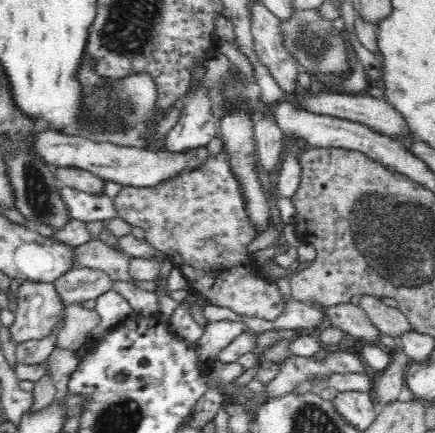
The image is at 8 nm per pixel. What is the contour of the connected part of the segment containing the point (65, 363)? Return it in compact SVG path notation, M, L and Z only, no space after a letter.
M55 348L46 361L46 366L51 371L55 381L57 394L54 400L62 400L69 394L68 382L73 371L76 371L81 362L76 352Z

